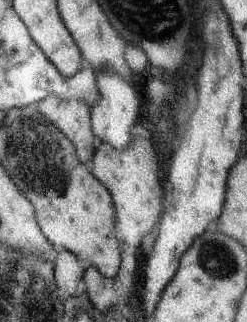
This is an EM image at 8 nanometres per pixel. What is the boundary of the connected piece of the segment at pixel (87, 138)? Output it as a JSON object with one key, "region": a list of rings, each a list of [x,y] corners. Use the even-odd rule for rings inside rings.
{"region":[[[47,96],[35,107],[73,144],[77,160],[89,166],[98,143],[92,132],[91,107],[83,100],[59,100],[55,96]]]}

